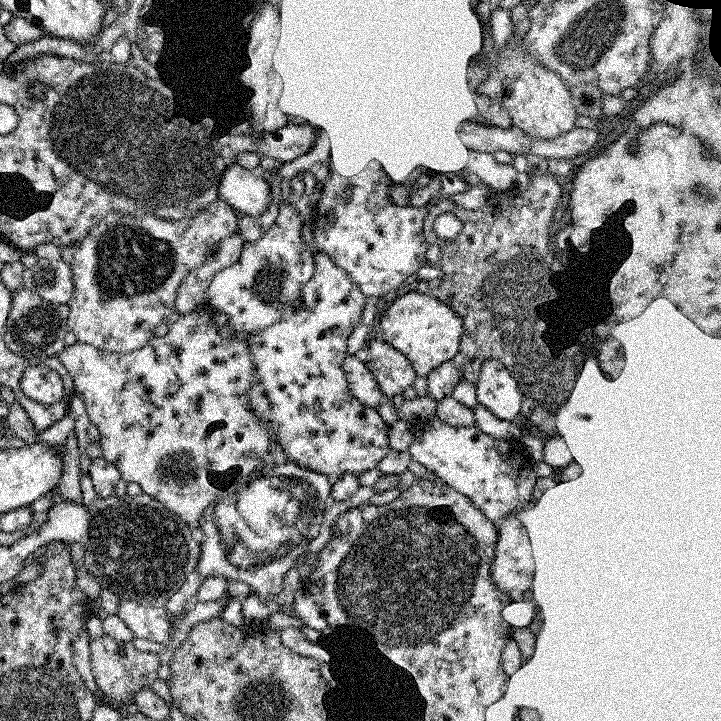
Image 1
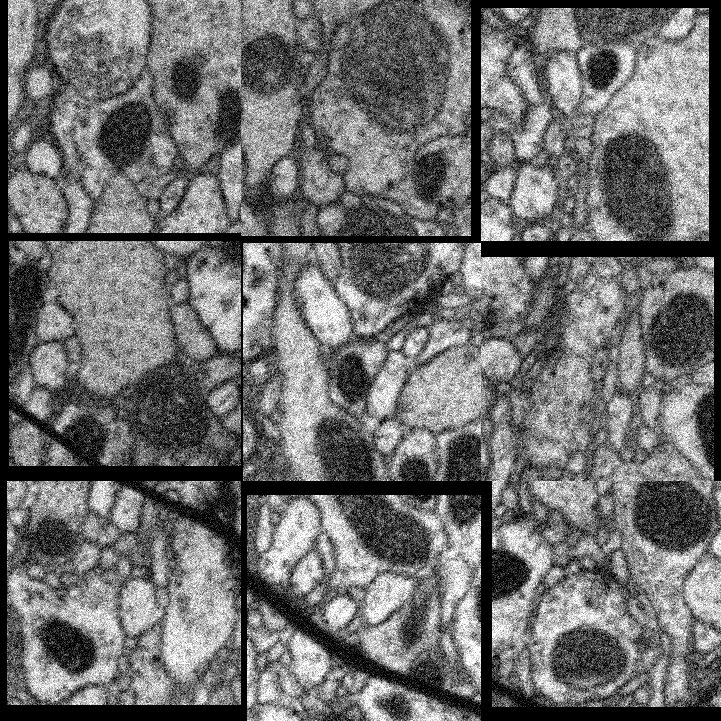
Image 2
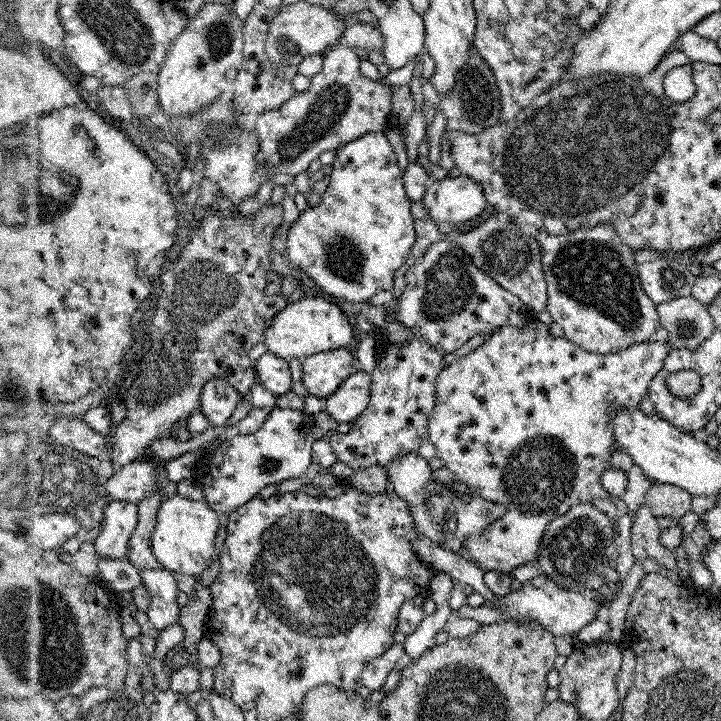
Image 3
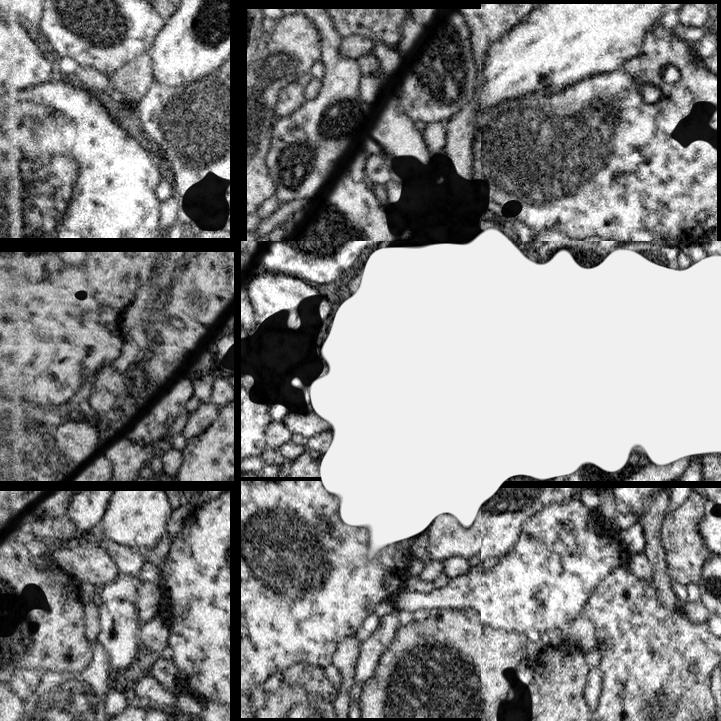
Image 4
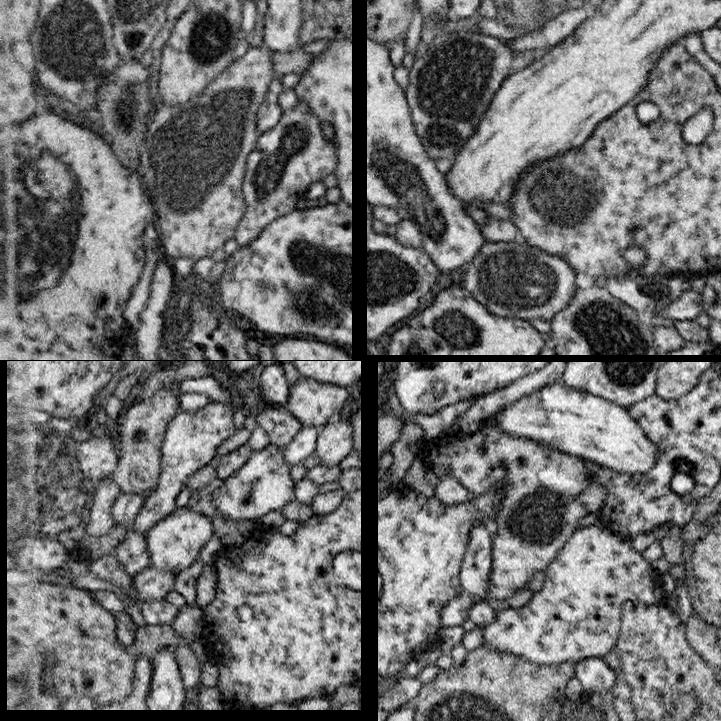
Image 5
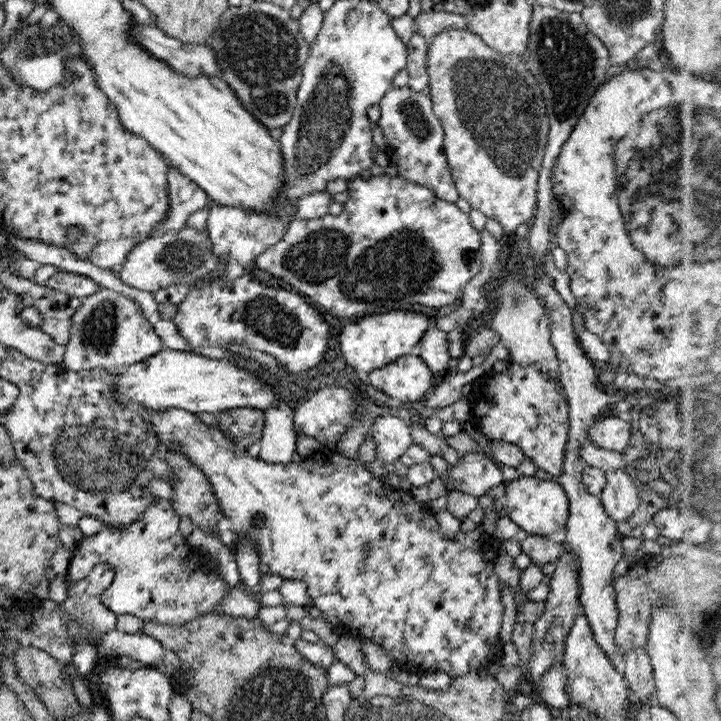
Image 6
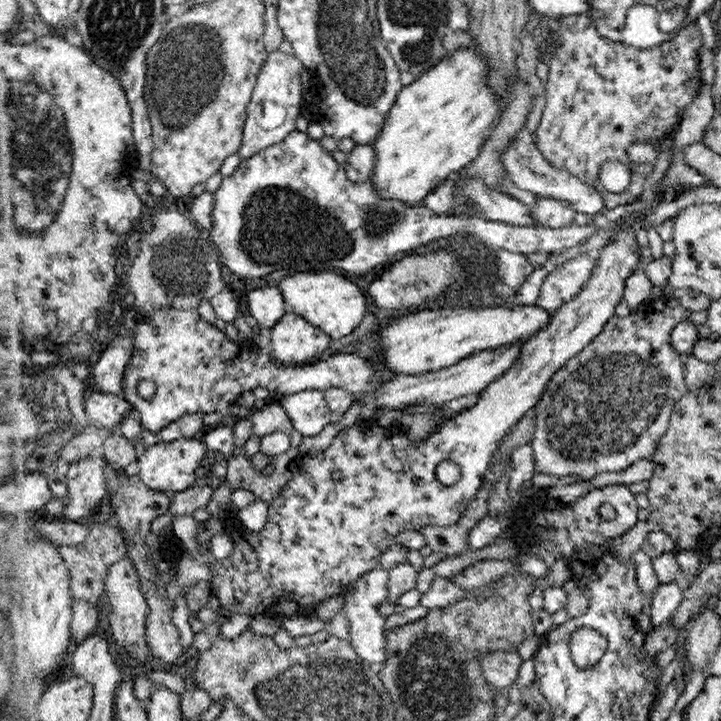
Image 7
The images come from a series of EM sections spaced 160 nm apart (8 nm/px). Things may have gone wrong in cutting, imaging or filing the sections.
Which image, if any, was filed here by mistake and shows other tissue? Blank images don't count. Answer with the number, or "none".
2

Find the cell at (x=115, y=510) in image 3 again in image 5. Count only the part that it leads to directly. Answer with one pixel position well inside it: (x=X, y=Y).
(x=195, y=439)

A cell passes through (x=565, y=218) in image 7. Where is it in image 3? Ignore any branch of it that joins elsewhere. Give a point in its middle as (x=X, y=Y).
(x=500, y=249)

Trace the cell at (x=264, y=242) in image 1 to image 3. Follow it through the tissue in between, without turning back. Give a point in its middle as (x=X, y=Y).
(x=449, y=301)

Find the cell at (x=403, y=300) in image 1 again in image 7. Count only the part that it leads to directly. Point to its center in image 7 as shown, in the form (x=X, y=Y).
(x=330, y=301)

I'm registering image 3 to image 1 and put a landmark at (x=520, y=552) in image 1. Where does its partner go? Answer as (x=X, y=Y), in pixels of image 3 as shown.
(x=200, y=552)

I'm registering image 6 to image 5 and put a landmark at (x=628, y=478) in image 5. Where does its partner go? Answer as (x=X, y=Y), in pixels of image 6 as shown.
(x=99, y=450)

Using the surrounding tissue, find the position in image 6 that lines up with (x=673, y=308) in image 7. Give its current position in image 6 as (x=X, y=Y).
(x=25, y=366)

